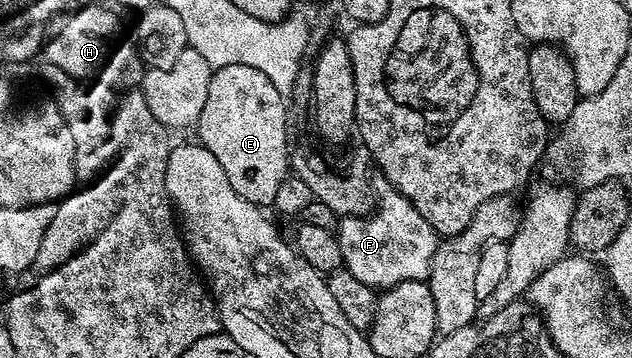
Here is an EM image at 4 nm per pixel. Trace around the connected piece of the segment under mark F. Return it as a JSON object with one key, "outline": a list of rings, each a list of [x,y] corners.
{"outline":[[[373,178],[372,190],[374,210],[367,215],[343,216],[339,220],[340,227],[335,228],[336,239],[344,258],[343,270],[354,273],[358,281],[374,289],[396,287],[402,281],[427,280],[438,246],[435,229],[387,179]]]}

